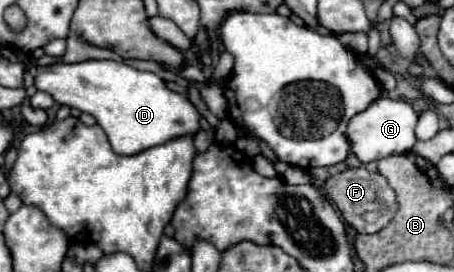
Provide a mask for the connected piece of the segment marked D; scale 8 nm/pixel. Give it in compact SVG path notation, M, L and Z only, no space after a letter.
M87 60L79 64L37 66L35 86L51 94L57 104L93 114L117 154L139 154L151 146L199 132L199 112L189 98L169 90L157 74L141 72L121 62Z

